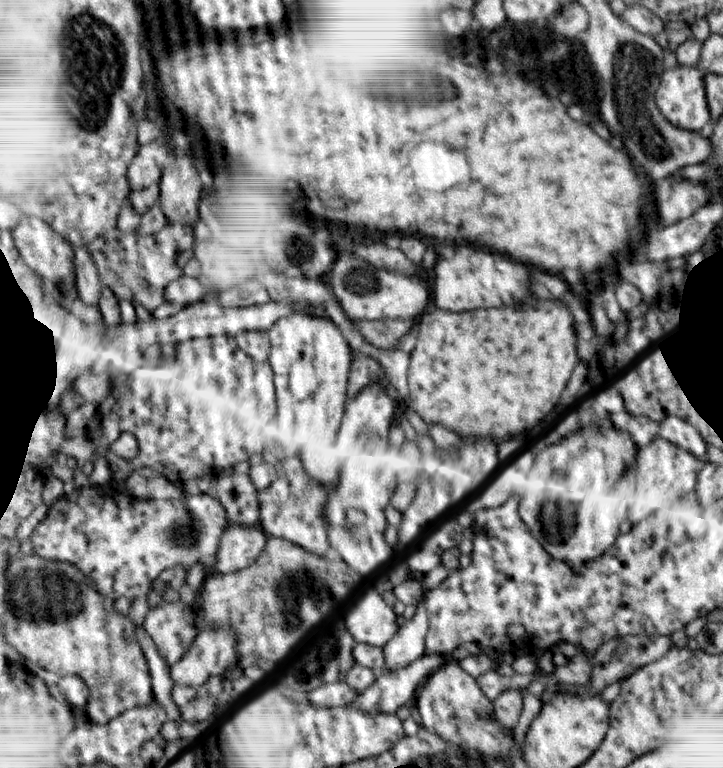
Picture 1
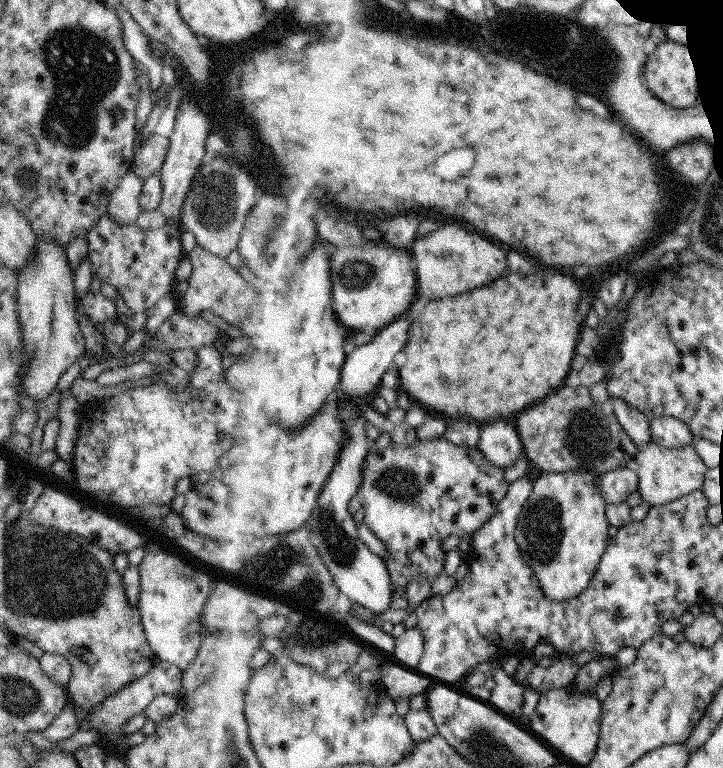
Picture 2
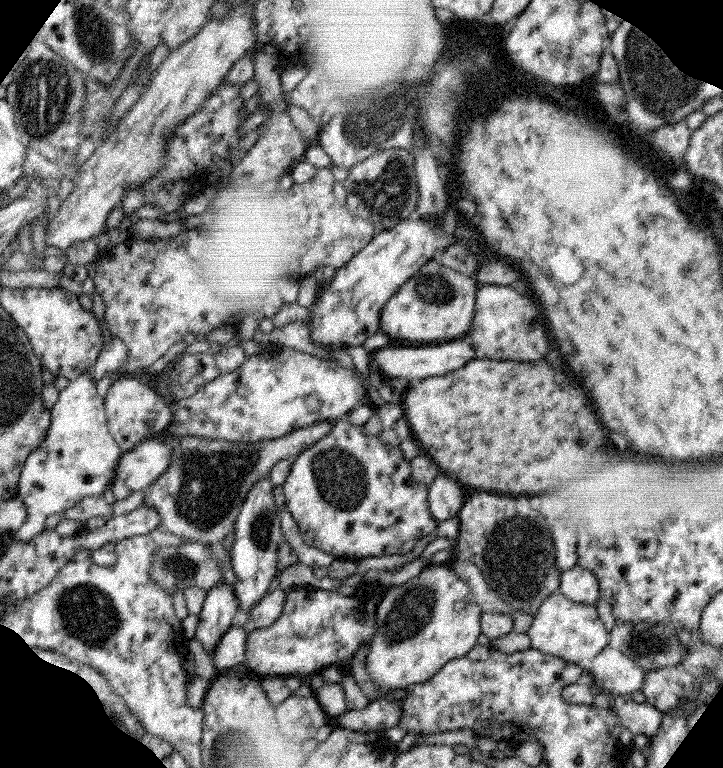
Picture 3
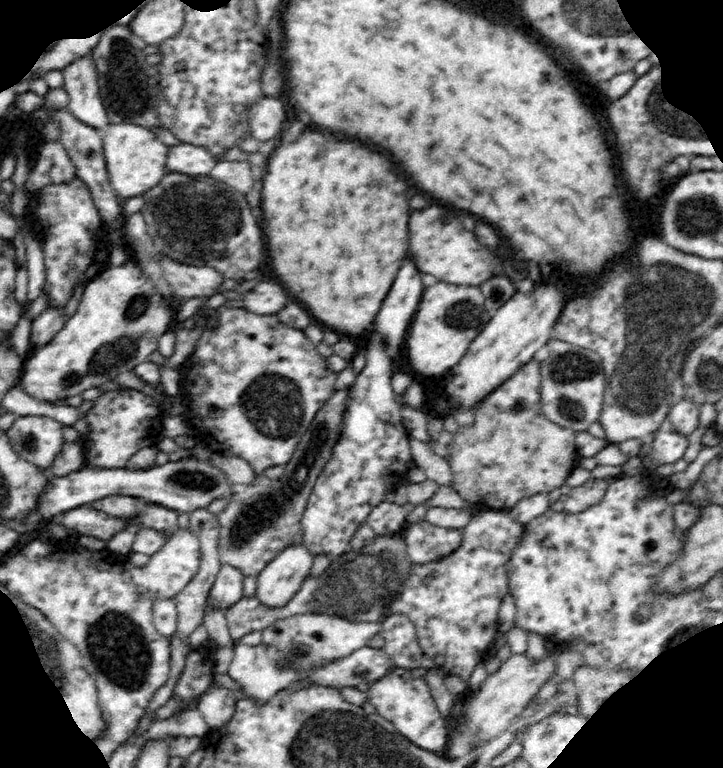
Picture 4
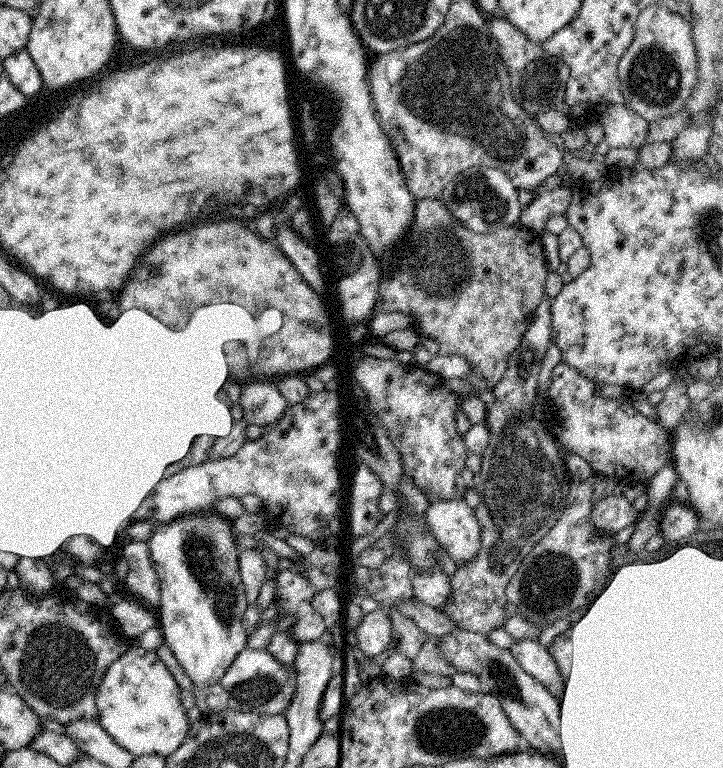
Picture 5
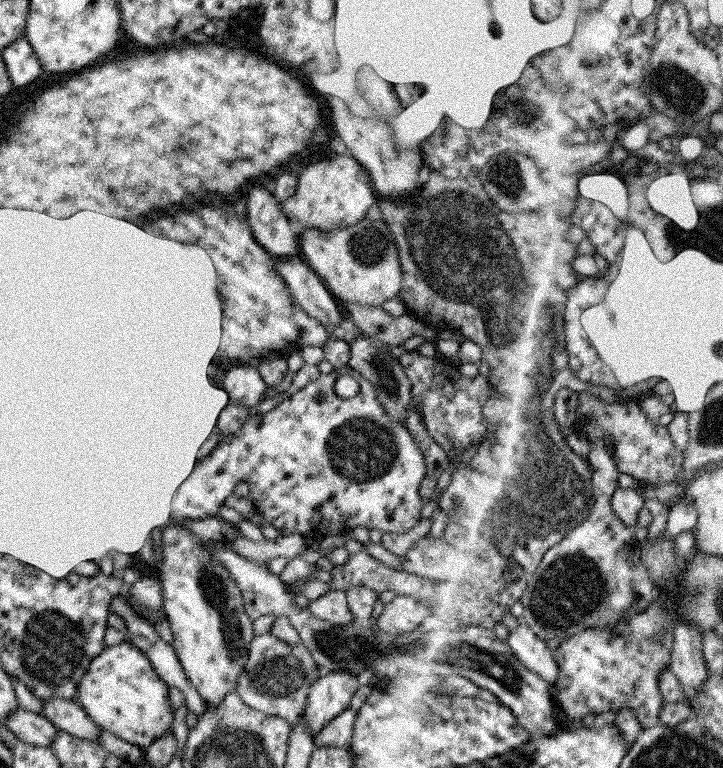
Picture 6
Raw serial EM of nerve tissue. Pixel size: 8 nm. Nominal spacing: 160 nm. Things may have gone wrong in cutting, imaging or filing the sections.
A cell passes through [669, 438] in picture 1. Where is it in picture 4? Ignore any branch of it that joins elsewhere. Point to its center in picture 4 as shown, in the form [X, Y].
[183, 157]

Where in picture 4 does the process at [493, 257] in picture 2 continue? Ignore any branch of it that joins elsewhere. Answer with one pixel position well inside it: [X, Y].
[437, 244]

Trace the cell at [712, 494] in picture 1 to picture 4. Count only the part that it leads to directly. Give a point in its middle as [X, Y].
[85, 104]

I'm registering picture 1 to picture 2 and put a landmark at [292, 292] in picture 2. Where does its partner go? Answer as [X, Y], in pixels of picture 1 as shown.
[303, 293]

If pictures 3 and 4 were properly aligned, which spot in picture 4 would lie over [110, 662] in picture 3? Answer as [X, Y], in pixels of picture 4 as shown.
[69, 620]

